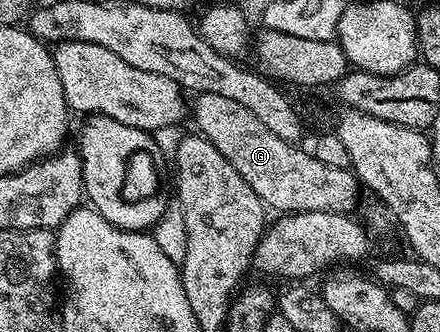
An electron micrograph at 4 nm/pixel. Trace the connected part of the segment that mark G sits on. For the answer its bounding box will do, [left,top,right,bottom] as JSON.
[191,92,363,215]

